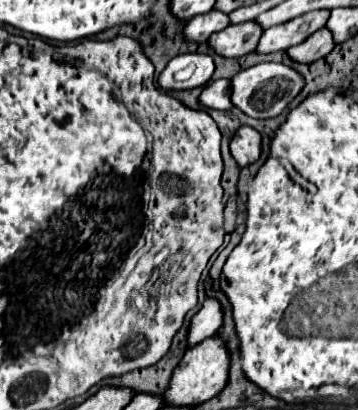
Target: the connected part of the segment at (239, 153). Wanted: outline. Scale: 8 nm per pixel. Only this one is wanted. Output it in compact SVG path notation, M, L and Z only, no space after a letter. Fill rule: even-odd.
M241 126L235 132L229 148L231 148L231 156L235 158L235 162L239 164L239 168L249 166L261 154L261 136L259 136L259 132L255 128Z

